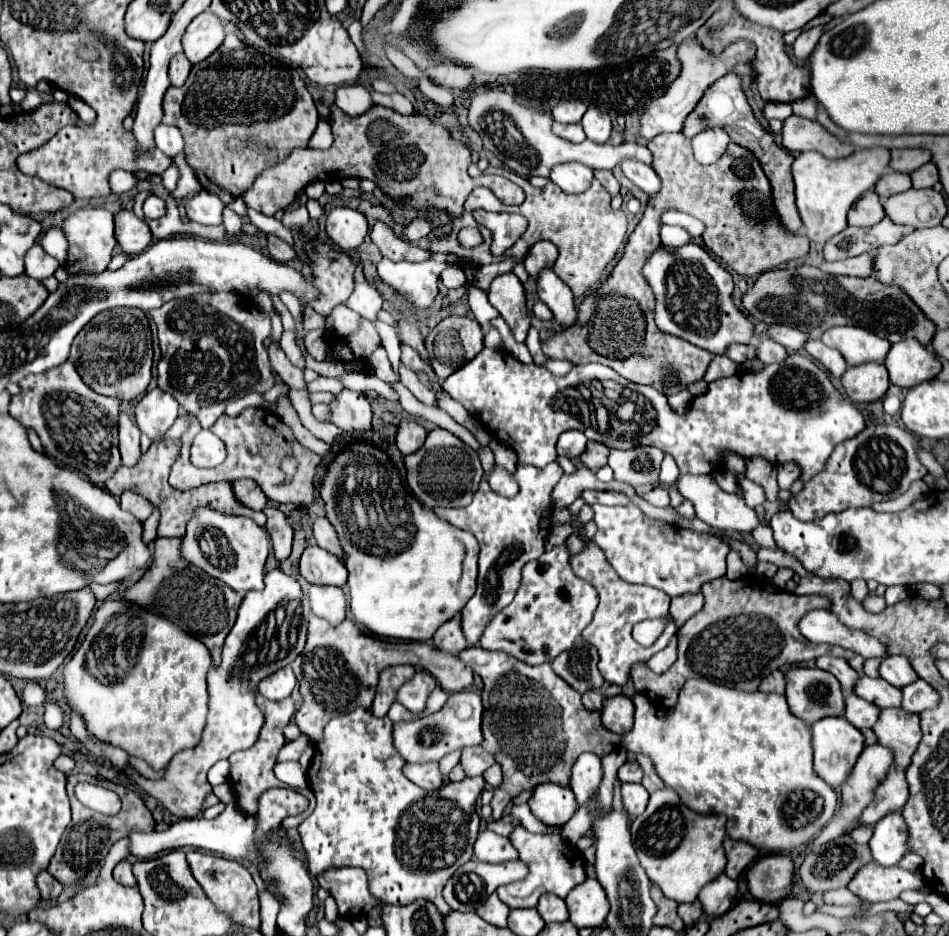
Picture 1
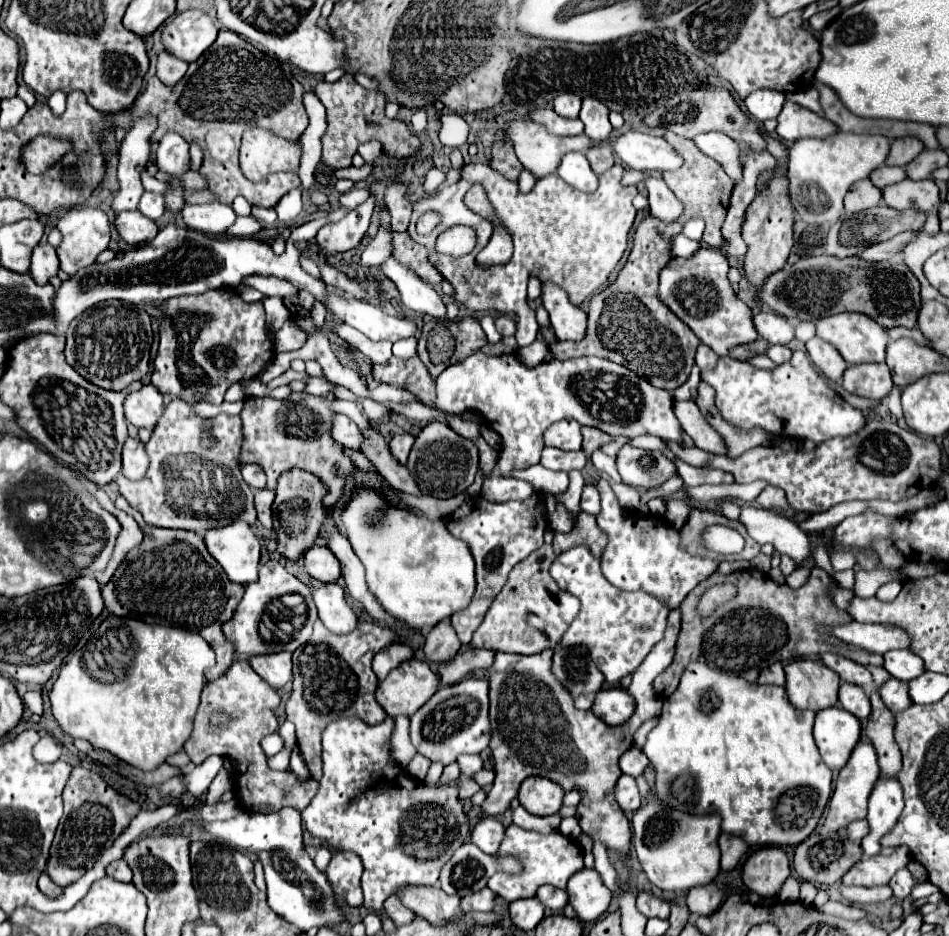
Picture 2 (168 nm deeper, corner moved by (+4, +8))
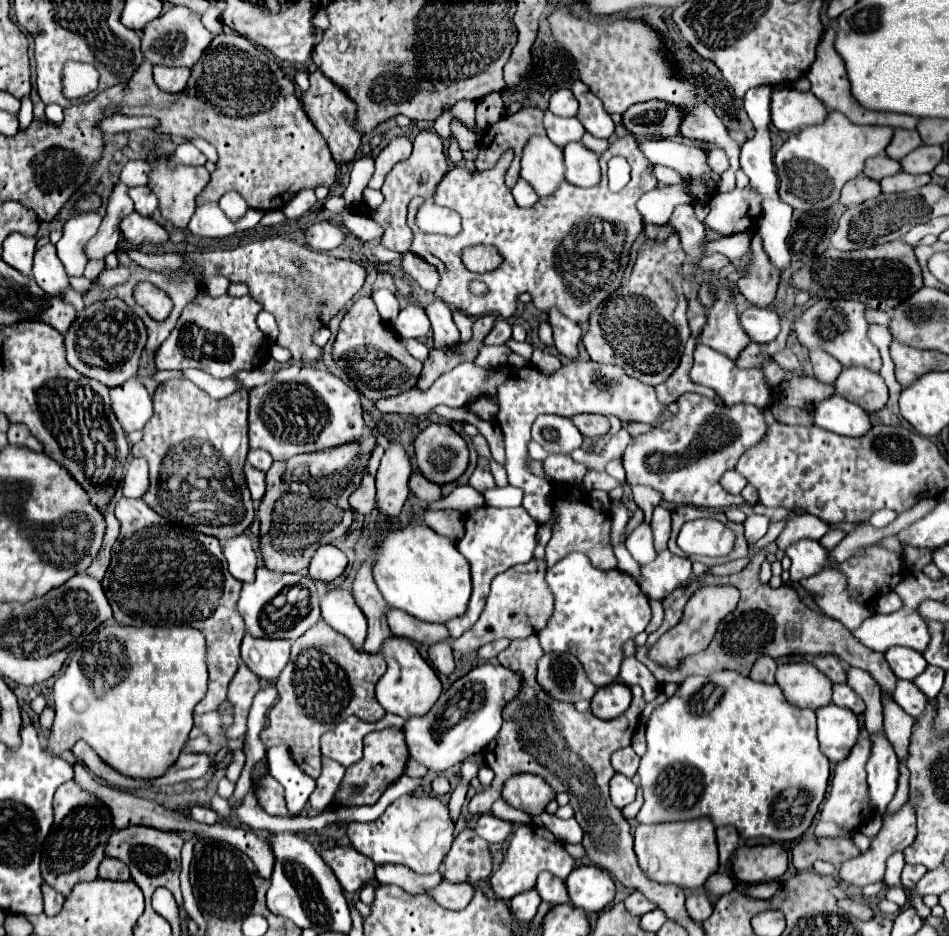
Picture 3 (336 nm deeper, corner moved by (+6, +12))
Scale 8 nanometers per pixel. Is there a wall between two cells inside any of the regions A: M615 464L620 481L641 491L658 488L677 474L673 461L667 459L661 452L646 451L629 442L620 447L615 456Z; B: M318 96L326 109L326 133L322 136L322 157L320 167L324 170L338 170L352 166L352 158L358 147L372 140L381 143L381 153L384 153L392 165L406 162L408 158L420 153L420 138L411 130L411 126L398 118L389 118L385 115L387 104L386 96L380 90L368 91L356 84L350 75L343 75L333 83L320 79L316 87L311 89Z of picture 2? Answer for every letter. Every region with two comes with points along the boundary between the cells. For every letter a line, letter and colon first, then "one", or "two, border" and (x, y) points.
A: one
B: one

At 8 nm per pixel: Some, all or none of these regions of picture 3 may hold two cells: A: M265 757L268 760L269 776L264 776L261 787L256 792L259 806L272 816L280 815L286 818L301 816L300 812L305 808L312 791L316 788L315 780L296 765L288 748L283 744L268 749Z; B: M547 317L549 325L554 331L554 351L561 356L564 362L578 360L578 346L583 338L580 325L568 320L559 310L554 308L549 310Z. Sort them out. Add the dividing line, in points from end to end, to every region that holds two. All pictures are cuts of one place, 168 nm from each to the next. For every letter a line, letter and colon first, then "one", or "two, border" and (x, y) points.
A: two, border (269, 776), (274, 776), (284, 789), (284, 800), (290, 816)
B: one

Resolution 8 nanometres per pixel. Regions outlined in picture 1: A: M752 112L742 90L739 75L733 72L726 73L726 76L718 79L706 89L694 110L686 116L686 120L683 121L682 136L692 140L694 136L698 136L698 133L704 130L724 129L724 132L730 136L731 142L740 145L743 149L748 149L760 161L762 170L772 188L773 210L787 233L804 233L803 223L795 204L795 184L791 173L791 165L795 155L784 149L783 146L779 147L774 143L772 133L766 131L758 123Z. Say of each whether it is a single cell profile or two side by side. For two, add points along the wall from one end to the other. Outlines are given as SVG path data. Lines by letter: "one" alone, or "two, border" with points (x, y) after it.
A: one

